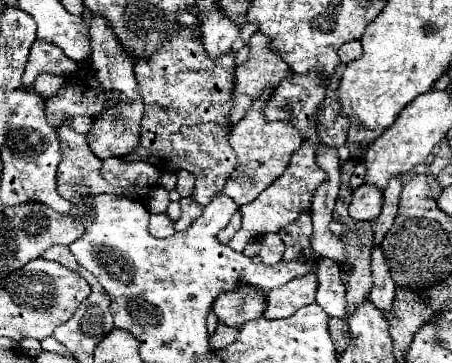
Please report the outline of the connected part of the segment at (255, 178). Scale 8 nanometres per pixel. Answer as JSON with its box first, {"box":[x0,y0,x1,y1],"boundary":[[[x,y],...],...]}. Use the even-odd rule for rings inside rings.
{"box":[224,90,300,206],"boundary":[[[274,90],[264,92],[264,96],[260,96],[252,104],[252,110],[248,112],[248,116],[230,130],[228,142],[232,150],[236,152],[238,168],[232,172],[232,176],[228,176],[224,193],[234,199],[239,206],[252,202],[264,188],[268,188],[280,176],[280,172],[288,168],[292,152],[300,148],[300,134],[294,126],[290,126],[288,122],[266,122],[264,120],[262,106],[264,106],[264,100],[272,96],[272,92]]]}

